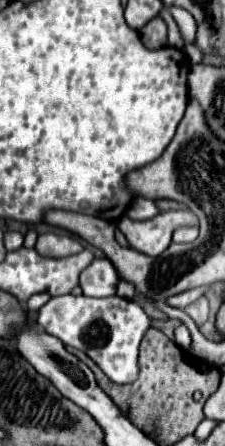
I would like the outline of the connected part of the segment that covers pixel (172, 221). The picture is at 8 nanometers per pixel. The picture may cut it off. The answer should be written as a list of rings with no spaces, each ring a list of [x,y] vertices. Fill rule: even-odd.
[[[167,211],[147,221],[133,221],[125,215],[117,221],[117,227],[127,237],[131,249],[157,257],[169,247],[173,231],[187,223],[189,223],[187,211]]]

